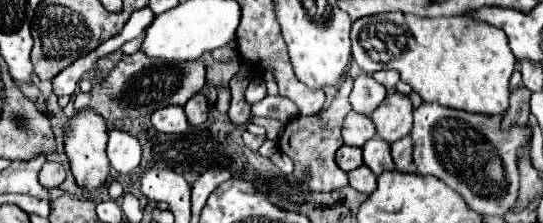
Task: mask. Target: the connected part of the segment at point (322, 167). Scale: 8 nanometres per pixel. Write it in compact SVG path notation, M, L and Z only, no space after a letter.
M347 78L339 88L337 96L333 98L333 102L329 104L329 108L323 108L323 116L295 118L285 126L285 132L279 138L279 150L285 152L295 164L293 176L305 182L313 192L333 192L335 188L347 186L347 174L335 164L335 152L343 144L341 124L345 114L351 110L349 104L351 88L353 88L353 78Z

